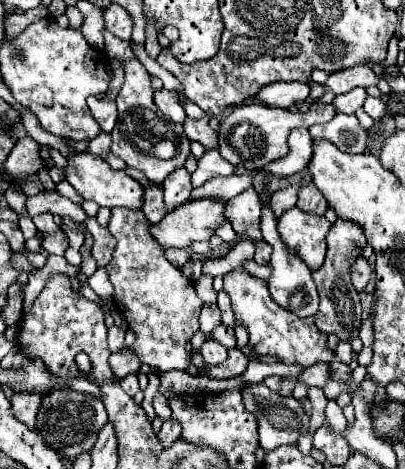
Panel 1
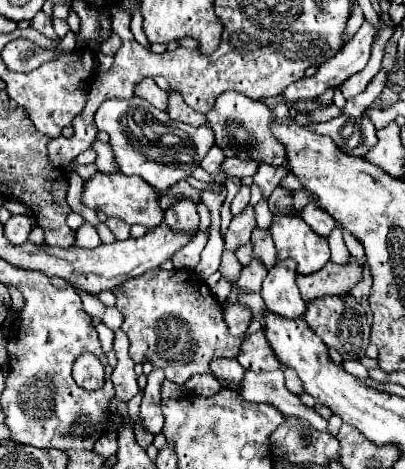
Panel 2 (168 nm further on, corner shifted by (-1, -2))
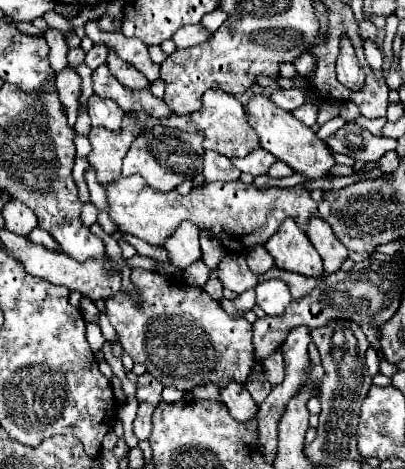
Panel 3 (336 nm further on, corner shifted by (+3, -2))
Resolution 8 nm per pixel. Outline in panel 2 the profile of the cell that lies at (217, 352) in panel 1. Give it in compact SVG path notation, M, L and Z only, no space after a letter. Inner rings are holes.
M215 357L211 361L211 371L217 377L221 377L225 381L233 381L233 383L239 383L245 373L245 369L237 363L237 359L227 359L227 357Z

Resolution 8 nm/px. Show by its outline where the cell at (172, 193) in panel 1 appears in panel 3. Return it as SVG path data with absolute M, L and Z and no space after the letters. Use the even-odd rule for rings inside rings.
M183 221L181 227L165 241L165 251L169 253L171 265L177 269L187 269L191 263L201 259L199 229L191 221Z

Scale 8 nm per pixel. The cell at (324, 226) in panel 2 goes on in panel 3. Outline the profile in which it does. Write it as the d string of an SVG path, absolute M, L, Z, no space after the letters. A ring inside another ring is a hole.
M313 217L309 221L309 231L307 237L311 239L311 243L315 245L315 249L319 251L323 263L325 263L325 273L333 273L339 271L343 261L349 257L349 251L343 247L343 243L333 235L333 231L329 229L329 223Z

